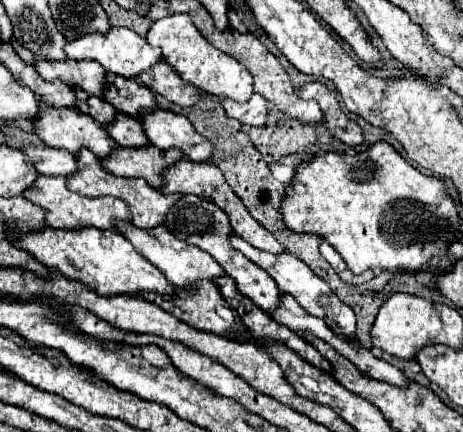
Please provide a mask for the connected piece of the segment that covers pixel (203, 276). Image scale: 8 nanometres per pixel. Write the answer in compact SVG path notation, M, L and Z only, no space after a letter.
M120 223L118 231L134 245L134 249L146 257L150 263L154 263L162 273L166 273L166 277L170 279L170 283L174 287L180 289L192 289L194 283L198 281L214 281L218 277L224 277L226 271L218 265L218 261L214 261L214 257L210 257L206 251L188 245L184 241L178 241L166 227L154 227L154 229L138 229L130 223Z

